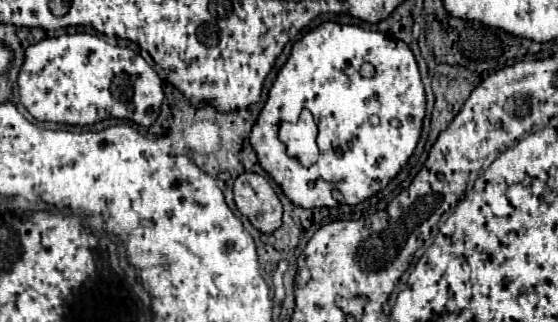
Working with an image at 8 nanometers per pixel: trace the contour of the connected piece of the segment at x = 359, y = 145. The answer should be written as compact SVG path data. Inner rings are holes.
M322 23L320 27L308 31L300 41L294 43L292 53L284 67L280 69L268 101L252 127L250 145L254 147L262 169L282 187L284 195L302 209L316 207L340 207L340 205L358 205L382 191L408 163L410 155L416 149L422 121L426 113L426 95L424 85L418 73L416 59L410 47L402 41L386 39L378 31L366 31L358 25L340 25L340 23ZM364 63L374 65L374 77L364 79L360 67ZM302 109L308 109L314 115L318 125L318 161L304 169L288 153L286 145L278 139L280 121L296 121Z

